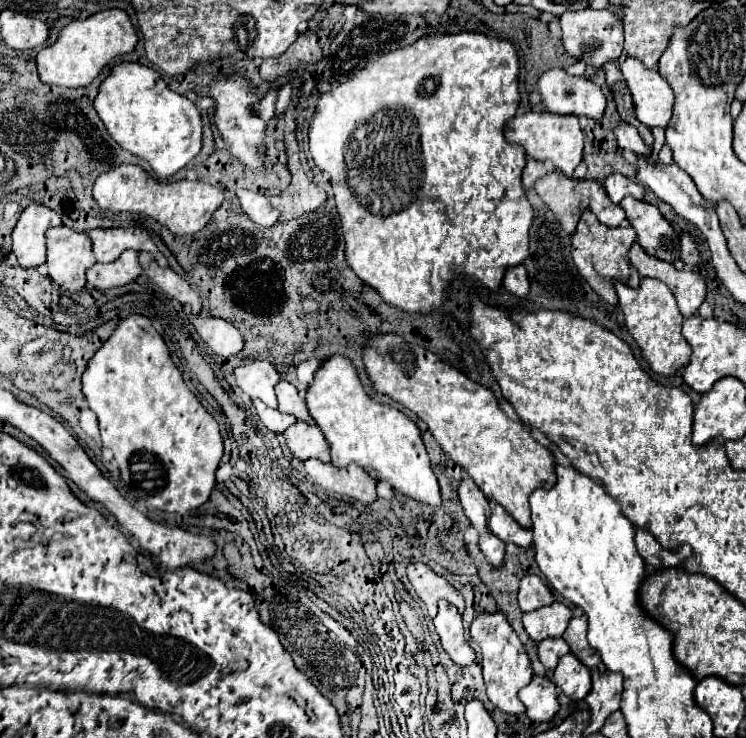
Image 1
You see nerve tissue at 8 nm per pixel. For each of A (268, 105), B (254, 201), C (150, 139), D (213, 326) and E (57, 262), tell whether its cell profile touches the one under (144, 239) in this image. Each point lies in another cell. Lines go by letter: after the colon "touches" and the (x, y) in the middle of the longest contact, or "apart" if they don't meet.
A: apart
B: apart
C: apart
D: apart
E: touches (91, 246)

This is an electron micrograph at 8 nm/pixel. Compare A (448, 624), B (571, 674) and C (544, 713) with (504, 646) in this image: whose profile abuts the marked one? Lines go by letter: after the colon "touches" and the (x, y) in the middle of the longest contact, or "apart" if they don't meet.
A: touches (469, 640)
B: apart
C: touches (519, 697)

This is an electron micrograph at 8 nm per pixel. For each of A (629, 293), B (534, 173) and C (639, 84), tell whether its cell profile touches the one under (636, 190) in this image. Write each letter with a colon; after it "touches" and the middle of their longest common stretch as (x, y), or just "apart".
A: apart
B: apart
C: apart

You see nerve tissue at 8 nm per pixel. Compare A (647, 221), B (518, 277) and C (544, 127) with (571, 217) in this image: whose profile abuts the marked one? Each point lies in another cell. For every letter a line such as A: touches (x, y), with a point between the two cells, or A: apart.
A: touches (622, 209)
B: apart
C: touches (563, 173)

